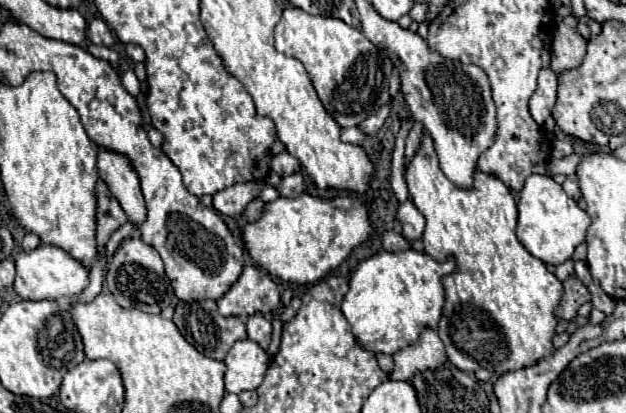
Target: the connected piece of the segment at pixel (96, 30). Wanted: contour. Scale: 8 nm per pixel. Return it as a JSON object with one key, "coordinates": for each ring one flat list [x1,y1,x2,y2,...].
{"coordinates":[[95,18,91,24,89,24,89,32,87,32,89,40,93,44,99,44,99,46,111,46,113,44,113,34,109,30,109,26,105,24,105,20,101,18]]}

